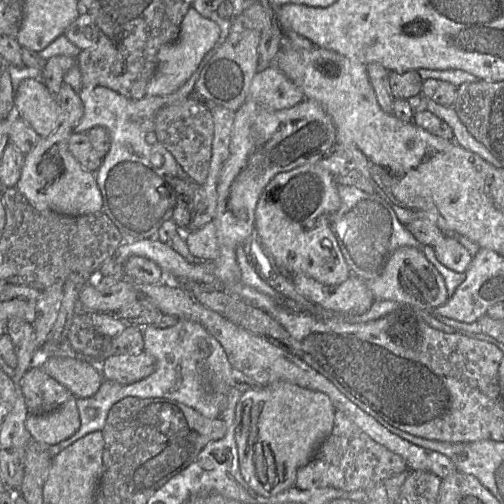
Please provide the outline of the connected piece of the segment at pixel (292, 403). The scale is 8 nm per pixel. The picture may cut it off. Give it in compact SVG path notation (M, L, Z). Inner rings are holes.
M285 381L244 392L235 408L233 430L240 472L250 488L271 497L294 487L298 470L331 434L335 412L326 394Z

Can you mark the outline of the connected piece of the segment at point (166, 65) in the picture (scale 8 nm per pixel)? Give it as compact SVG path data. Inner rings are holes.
M193 6L189 8L181 23L179 37L160 48L157 68L146 87L146 96L164 96L177 91L191 77L203 57L220 37L218 24L203 17Z

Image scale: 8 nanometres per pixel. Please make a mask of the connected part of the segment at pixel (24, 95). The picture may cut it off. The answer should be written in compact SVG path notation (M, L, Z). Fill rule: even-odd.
M41 78L20 83L14 93L14 112L41 137L52 134L60 124L60 106Z

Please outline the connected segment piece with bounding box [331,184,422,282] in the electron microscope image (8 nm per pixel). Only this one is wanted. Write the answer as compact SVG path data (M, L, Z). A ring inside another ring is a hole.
M338 184L337 188L341 205L332 215L331 228L351 275L356 275L365 282L372 281L382 274L388 260L398 248L403 246L422 248L383 197L368 194L354 186Z

